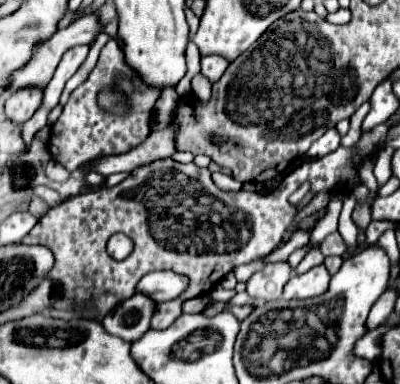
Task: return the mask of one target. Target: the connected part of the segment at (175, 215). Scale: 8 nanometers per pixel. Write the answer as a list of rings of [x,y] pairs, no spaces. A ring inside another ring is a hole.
[[[339,147],[327,157],[301,163],[293,173],[285,175],[277,189],[257,193],[243,189],[221,191],[213,183],[209,169],[203,171],[195,163],[159,159],[133,171],[131,177],[111,189],[61,201],[19,243],[45,245],[53,251],[55,265],[45,277],[61,287],[65,299],[75,301],[75,313],[93,321],[101,321],[117,303],[129,299],[145,273],[173,271],[185,275],[189,279],[187,289],[178,298],[155,305],[151,329],[167,329],[181,315],[185,300],[209,293],[231,269],[269,255],[275,249],[297,213],[289,205],[293,191],[305,181],[311,183],[313,193],[323,189],[343,193],[345,185],[349,191],[359,183],[361,163],[363,159],[353,147]],[[119,231],[135,241],[135,249],[125,261],[115,261],[105,251],[107,239]]]

